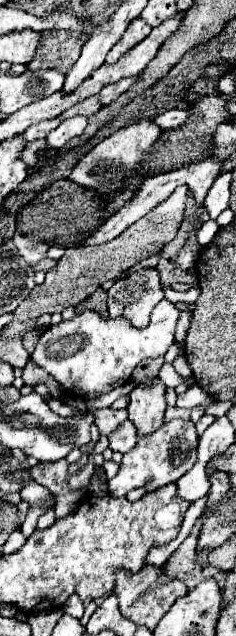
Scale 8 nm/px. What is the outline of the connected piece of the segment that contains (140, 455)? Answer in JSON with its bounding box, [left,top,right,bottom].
[108,419,198,497]

